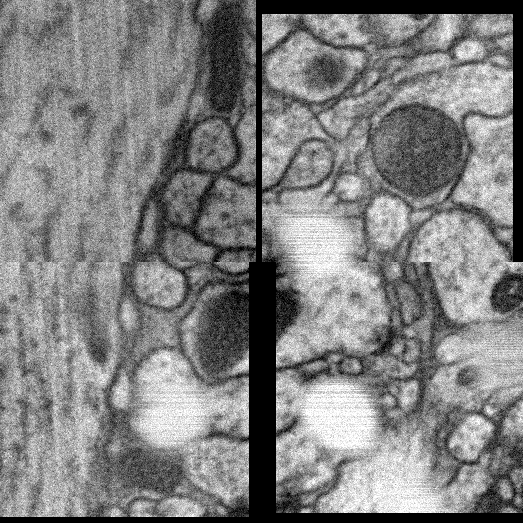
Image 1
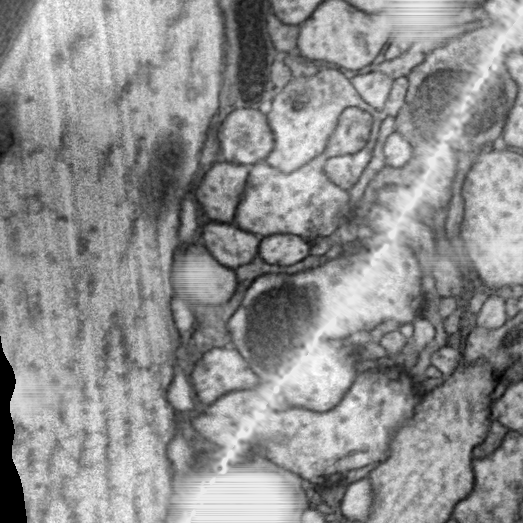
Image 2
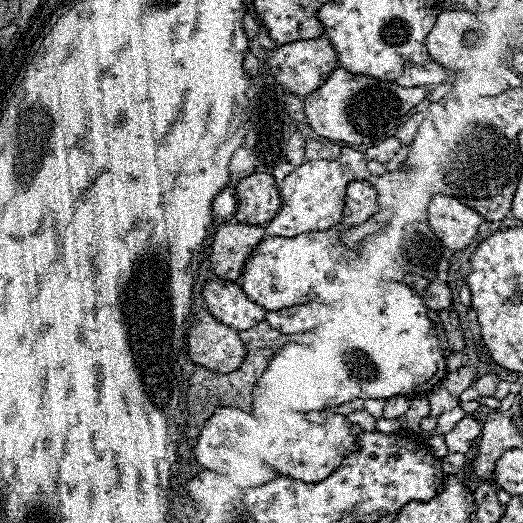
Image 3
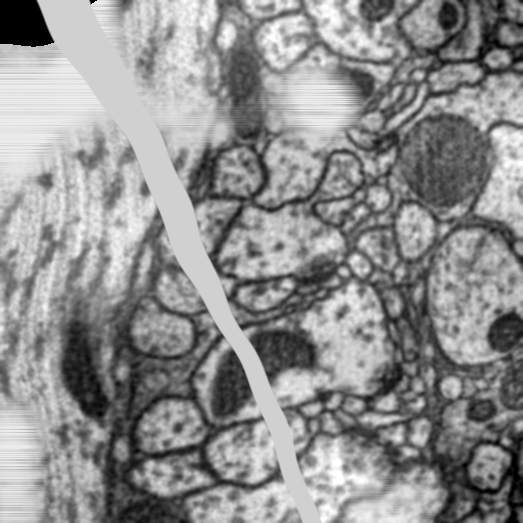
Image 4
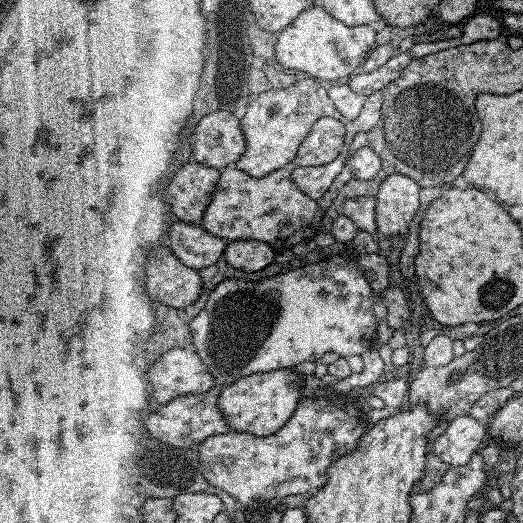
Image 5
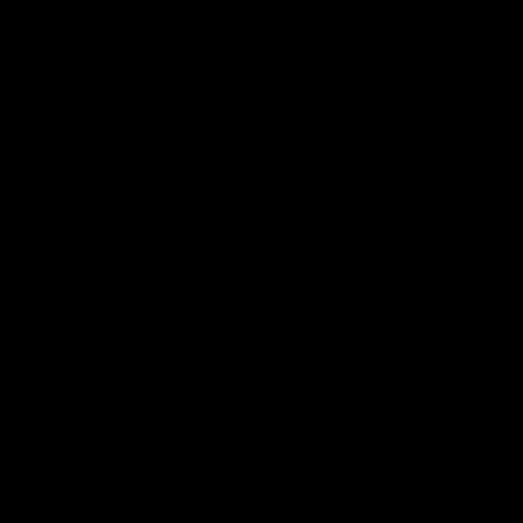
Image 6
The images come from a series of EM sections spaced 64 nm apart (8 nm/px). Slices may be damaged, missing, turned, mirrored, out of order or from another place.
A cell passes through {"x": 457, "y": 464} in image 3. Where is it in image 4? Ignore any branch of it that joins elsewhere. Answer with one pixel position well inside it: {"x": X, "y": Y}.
{"x": 406, "y": 454}

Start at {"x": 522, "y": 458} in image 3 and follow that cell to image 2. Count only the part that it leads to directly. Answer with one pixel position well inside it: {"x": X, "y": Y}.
{"x": 521, "y": 405}

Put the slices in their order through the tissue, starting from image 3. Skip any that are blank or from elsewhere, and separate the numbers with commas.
3, 4, 1, 5, 2

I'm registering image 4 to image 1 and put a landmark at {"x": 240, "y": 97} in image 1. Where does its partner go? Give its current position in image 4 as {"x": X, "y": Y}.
{"x": 264, "y": 125}

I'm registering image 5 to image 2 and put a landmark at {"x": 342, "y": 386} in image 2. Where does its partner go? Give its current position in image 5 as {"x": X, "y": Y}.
{"x": 287, "y": 412}

